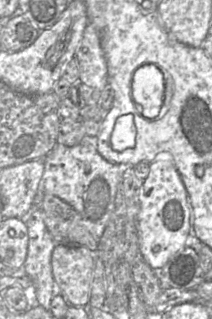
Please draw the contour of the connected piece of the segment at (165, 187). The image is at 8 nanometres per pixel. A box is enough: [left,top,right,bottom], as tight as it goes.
[137,157,193,270]

